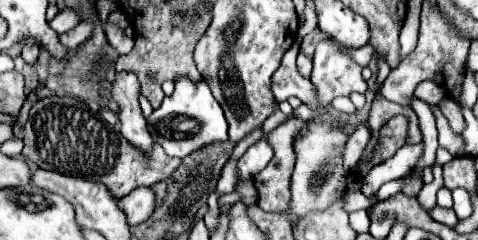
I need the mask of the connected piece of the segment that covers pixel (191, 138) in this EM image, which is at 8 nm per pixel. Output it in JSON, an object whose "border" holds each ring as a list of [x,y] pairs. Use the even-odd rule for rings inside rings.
{"border":[[[180,76],[176,82],[174,94],[164,98],[162,106],[150,114],[148,132],[166,150],[168,156],[184,158],[200,146],[206,146],[206,144],[218,142],[218,140],[226,140],[228,138],[228,122],[224,118],[220,104],[212,96],[208,84],[204,80],[196,82],[188,76]]]}

